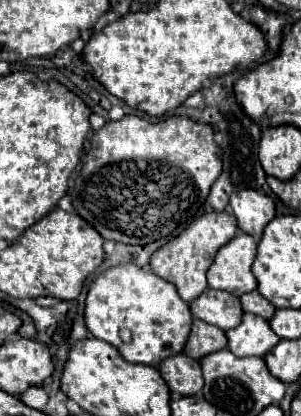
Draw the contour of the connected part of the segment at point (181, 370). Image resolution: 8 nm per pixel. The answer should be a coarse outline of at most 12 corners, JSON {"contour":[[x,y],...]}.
{"contour":[[180,353],[158,365],[172,395],[202,389],[196,359]]}

